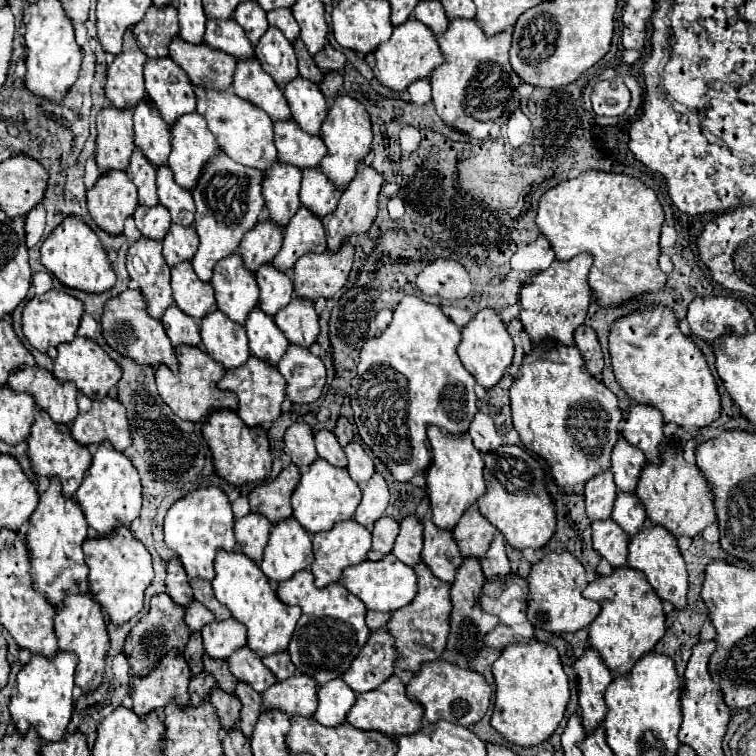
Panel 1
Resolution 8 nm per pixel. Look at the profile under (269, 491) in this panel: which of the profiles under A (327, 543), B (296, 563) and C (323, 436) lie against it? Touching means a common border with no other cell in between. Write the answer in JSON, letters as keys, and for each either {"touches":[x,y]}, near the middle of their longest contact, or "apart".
{"A":"apart","B":{"touches":[281,519]},"C":"apart"}

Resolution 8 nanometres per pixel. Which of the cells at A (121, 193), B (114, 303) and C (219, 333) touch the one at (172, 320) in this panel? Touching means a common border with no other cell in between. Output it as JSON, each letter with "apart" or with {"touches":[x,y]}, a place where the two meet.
{"A":"apart","B":{"touches":[166,333]},"C":{"touches":[199,333]}}

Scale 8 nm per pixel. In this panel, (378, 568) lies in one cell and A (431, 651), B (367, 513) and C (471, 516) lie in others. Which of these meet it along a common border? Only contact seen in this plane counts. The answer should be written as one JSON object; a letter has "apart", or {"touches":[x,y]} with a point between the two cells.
{"A":{"touches":[414,595]},"B":"apart","C":"apart"}

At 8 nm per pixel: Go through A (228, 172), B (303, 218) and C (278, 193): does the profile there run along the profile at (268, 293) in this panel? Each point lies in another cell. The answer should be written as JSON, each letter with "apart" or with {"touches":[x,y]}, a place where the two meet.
{"A":"apart","B":{"touches":[279,269]},"C":"apart"}

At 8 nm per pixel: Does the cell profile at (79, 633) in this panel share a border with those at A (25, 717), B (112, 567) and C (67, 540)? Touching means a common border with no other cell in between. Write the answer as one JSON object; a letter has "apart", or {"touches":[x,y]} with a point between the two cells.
{"A":{"touches":[76,663]},"B":{"touches":[98,603]},"C":{"touches":[69,594]}}

